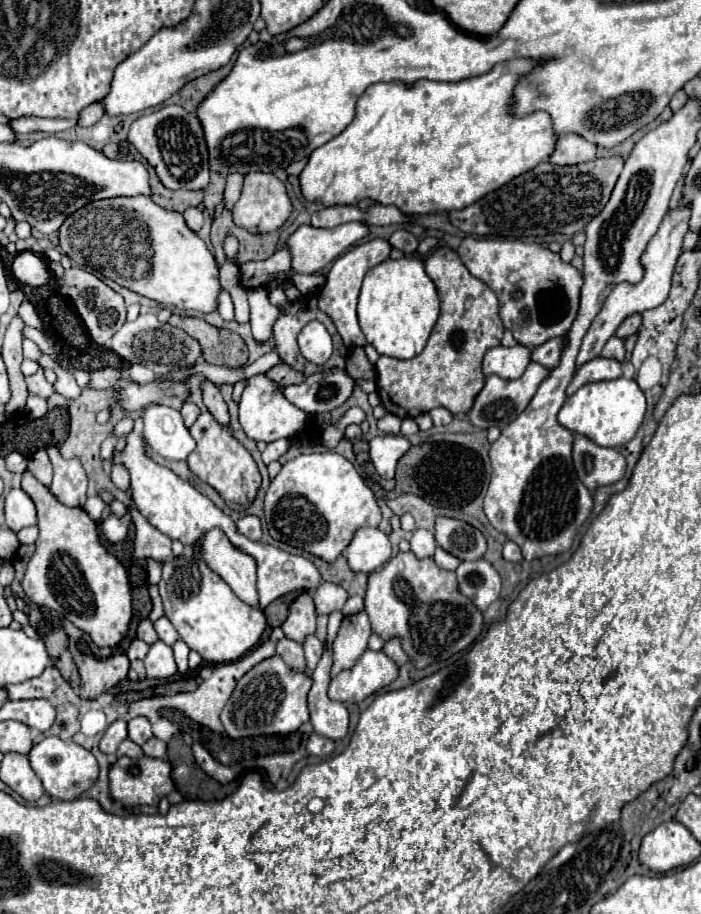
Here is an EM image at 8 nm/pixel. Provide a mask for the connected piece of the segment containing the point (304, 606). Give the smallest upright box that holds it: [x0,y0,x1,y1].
[281,592,317,642]

